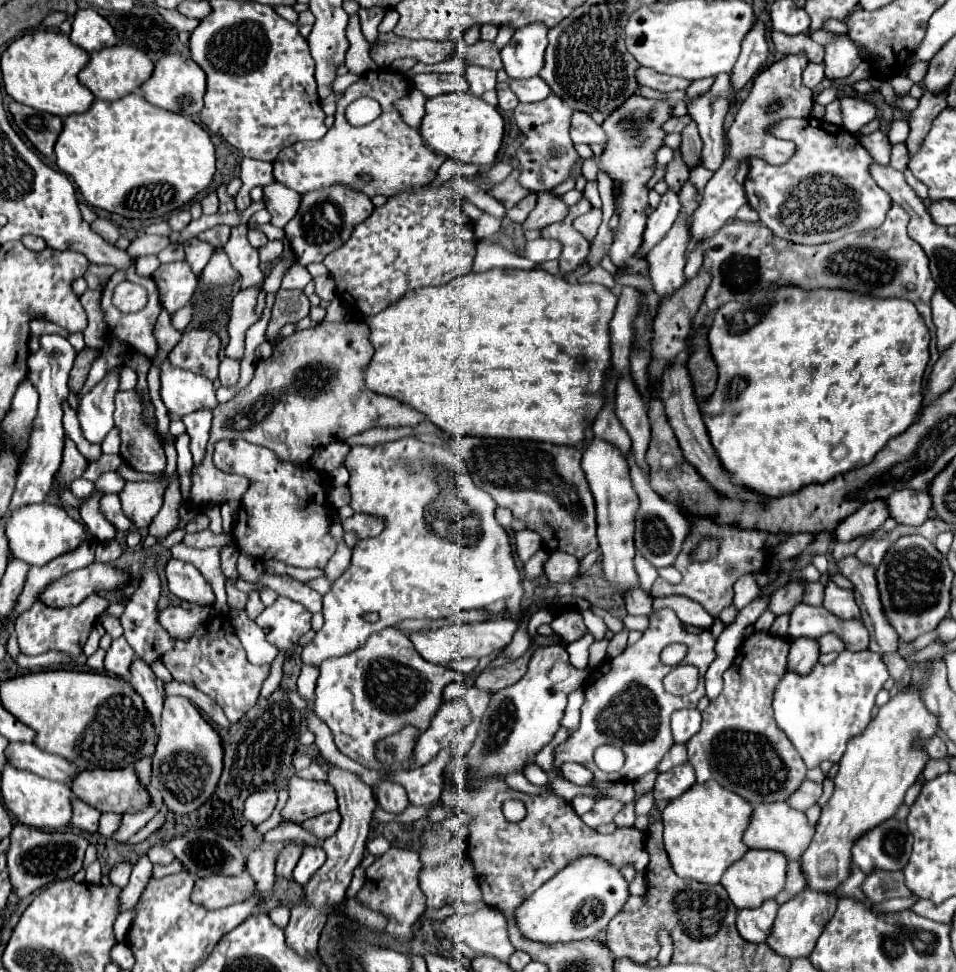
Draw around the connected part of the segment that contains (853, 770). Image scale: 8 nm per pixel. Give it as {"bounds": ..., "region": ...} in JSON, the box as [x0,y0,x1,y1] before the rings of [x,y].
{"bounds":[800,688,938,894],"region":[[[912,688],[910,694],[896,694],[890,698],[868,724],[864,734],[848,744],[846,754],[840,760],[840,770],[834,778],[836,790],[822,808],[816,834],[808,850],[800,856],[806,888],[832,894],[850,876],[850,848],[854,846],[854,840],[870,832],[870,828],[890,820],[904,804],[906,790],[916,782],[928,762],[926,754],[914,748],[914,742],[918,738],[932,736],[936,728],[938,720],[934,720],[934,716],[924,708],[918,690]]]}

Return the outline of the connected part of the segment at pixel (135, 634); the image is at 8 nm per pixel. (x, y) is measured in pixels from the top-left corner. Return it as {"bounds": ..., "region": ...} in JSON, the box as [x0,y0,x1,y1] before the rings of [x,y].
{"bounds":[120,554,174,664],"region":[[[148,554],[144,566],[142,566],[142,580],[138,590],[132,594],[130,602],[126,604],[124,614],[120,616],[122,628],[124,628],[124,638],[126,642],[134,648],[136,656],[140,656],[142,660],[146,660],[146,664],[154,664],[156,660],[162,660],[162,656],[170,650],[174,650],[174,642],[170,638],[170,634],[166,632],[166,628],[162,628],[162,624],[158,624],[158,610],[156,610],[156,602],[160,596],[160,576],[156,570],[156,560],[158,554]]]}

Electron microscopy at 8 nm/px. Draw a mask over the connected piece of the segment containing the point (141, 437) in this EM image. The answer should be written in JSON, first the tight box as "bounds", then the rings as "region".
{"bounds":[114,390,166,474],"region":[[[130,390],[130,392],[118,392],[116,394],[116,412],[114,412],[114,424],[120,428],[120,438],[122,438],[122,446],[120,446],[120,456],[122,460],[146,474],[160,474],[166,466],[166,456],[164,456],[164,448],[162,442],[158,440],[154,428],[150,428],[150,424],[146,424],[146,420],[142,420],[142,396],[138,396],[138,392]]]}

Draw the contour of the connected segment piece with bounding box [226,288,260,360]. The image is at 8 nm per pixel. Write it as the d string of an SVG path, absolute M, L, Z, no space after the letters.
M246 288L246 290L240 290L232 300L232 316L228 324L230 342L226 346L226 356L230 358L238 358L238 360L242 358L246 330L260 320L260 316L254 312L256 298L258 298L258 290Z

